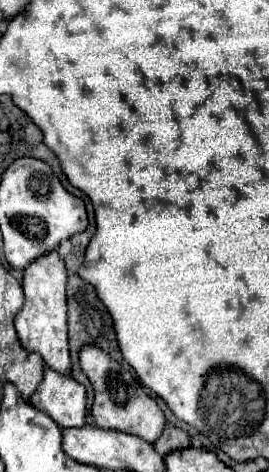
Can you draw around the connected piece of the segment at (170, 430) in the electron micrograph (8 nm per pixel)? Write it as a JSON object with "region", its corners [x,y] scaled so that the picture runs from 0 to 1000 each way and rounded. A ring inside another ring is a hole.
{"region":[[[621,898],[606,919],[584,928],[584,936],[569,941],[576,953],[613,966],[621,958],[636,953],[658,953],[658,949],[695,949],[703,945],[703,924],[695,915],[680,915],[673,907],[658,907],[651,898]]]}

